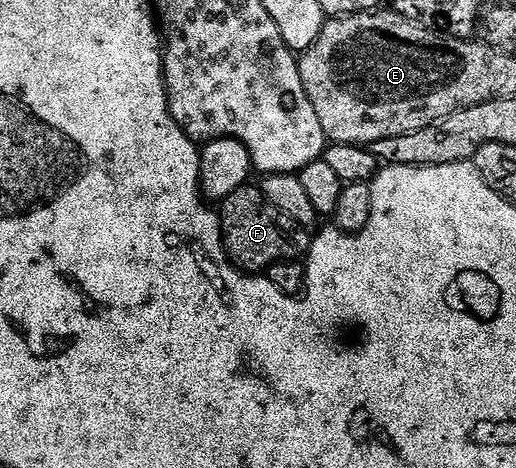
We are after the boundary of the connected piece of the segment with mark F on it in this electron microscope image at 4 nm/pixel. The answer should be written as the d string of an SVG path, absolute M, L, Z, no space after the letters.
M255 185L238 188L238 192L224 199L218 213L228 260L245 274L256 276L261 272L267 272L277 262L291 259L296 249L306 252L312 246L309 231L294 224L290 216L282 216L282 212L278 212L278 208L274 208L274 204L270 204L264 193Z

